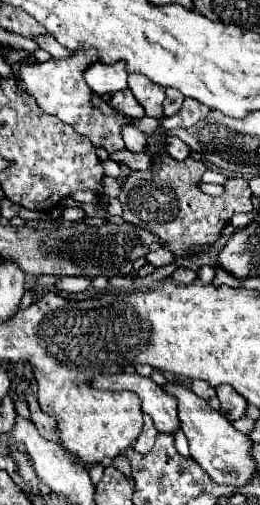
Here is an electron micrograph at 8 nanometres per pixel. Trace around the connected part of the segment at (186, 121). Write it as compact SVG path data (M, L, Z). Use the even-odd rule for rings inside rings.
M185 98L181 110L171 116L171 118L165 118L163 120L163 126L165 130L171 130L171 128L191 128L193 124L197 124L199 120L203 120L211 110L205 106L205 104L199 104L197 100L193 98Z

